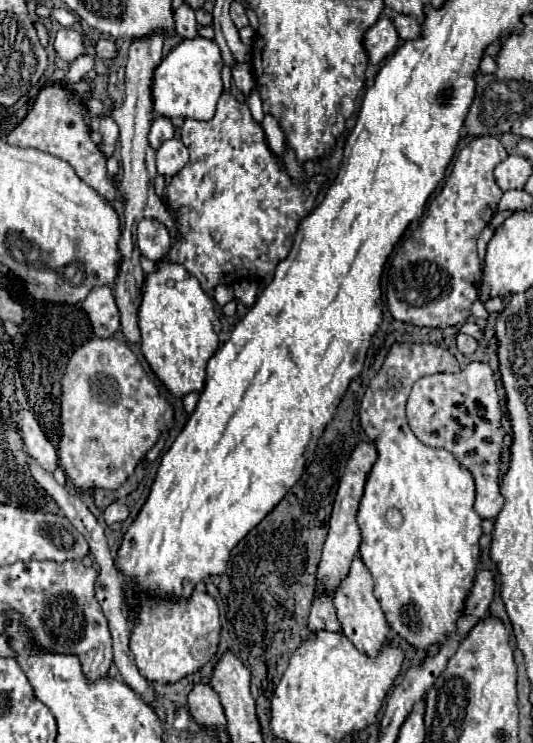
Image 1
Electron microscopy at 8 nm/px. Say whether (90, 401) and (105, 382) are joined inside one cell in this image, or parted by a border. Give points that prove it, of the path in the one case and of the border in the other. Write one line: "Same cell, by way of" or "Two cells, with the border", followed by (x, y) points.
Same cell, by way of (95, 392)

